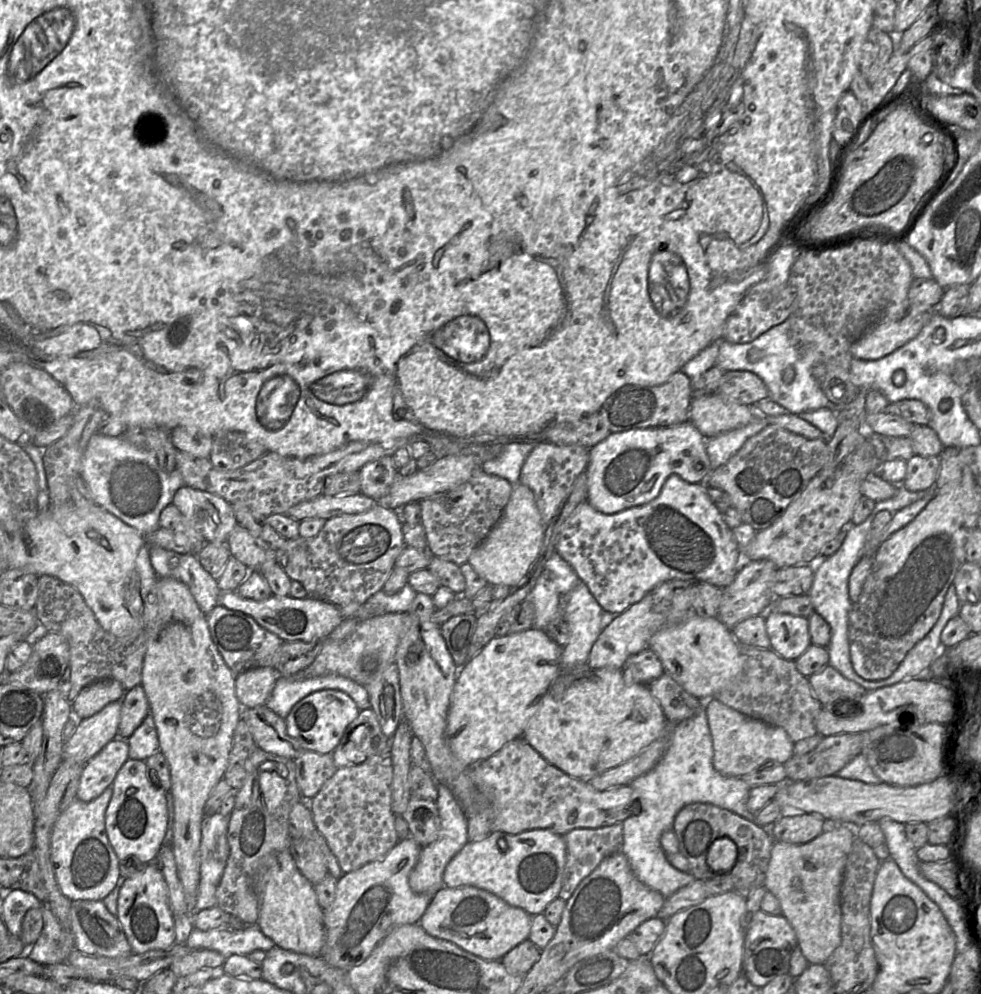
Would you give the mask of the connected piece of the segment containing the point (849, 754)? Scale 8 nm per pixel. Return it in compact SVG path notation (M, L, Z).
M863 734L827 736L811 752L793 755L783 764L787 781L802 781L836 775L862 753Z

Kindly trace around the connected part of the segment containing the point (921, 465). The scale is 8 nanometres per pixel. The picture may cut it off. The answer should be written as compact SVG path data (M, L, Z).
M915 454L907 461L907 472L903 486L909 491L928 491L934 488L941 461L939 456Z

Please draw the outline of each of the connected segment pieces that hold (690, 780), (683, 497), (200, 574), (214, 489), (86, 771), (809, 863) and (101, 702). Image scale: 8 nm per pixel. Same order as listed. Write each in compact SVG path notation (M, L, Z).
M704 703L694 716L672 726L670 743L661 760L652 770L629 784L633 789L632 815L622 822L621 851L639 881L665 898L696 880L690 872L682 872L670 864L660 841L665 831L673 829L674 819L683 807L692 803L708 803L755 821L756 814L747 807L752 787L742 777L724 776L716 771L713 755Z
M671 475L665 482L660 494L652 501L622 510L613 514L605 514L596 510L587 500L579 504L571 515L558 527L556 535L555 549L557 552L573 567L578 576L588 586L589 590L601 605L603 610L613 614L621 614L630 606L639 602L643 597L660 583L679 579L679 580L697 580L700 582L708 582L720 588L730 585L741 567L743 560L741 549L734 537L733 531L724 522L722 513L712 503L707 493L707 485L705 483L688 483L681 479L678 475Z
M151 546L149 553L152 568L158 577L184 583L205 615L219 605L221 590L217 579L202 567L198 555L180 554L158 546Z
M414 435L405 438L396 438L381 443L350 442L347 445L322 455L308 458L293 458L267 452L250 464L233 471L216 469L208 458L193 457L185 452L176 452L176 468L180 471L184 486L195 488L203 492L223 498L230 505L242 503L253 514L265 517L274 514L285 514L292 506L311 500L323 493L326 480L339 473L357 472L369 462L392 456L401 447L413 442L425 441L431 451L417 459L419 470L426 469L437 459L449 455L471 455L477 458L482 465L495 458L502 445L476 445L455 443L443 437L432 435Z
M117 733L114 740L84 765L76 798L88 802L101 795L107 787L112 786L118 771L128 758L127 739L122 739Z
M842 824L805 844L773 844L764 887L780 902L782 915L794 928L798 946L810 964L824 964L841 944L840 890L858 827Z
M115 679L98 680L83 688L72 703L74 717L80 720L89 718L109 703L122 700L125 692L122 684Z

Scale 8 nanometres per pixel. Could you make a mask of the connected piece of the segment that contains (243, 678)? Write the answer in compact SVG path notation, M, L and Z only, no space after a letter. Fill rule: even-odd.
M274 667L253 668L237 675L235 694L241 706L250 709L265 705L280 677Z

